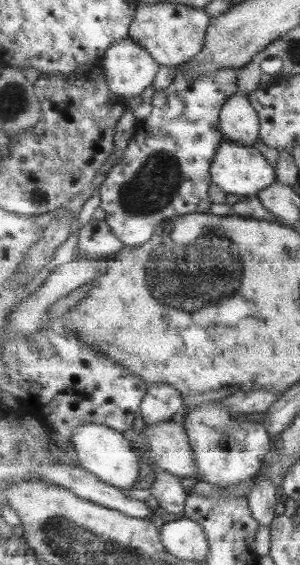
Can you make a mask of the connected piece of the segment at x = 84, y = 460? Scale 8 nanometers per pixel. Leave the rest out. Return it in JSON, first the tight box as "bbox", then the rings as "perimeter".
{"bbox":[72,424,140,489],"perimeter":[[[101,424],[82,425],[77,429],[72,438],[72,447],[78,456],[78,464],[112,486],[121,489],[132,488],[140,474],[140,462],[127,434]]]}

